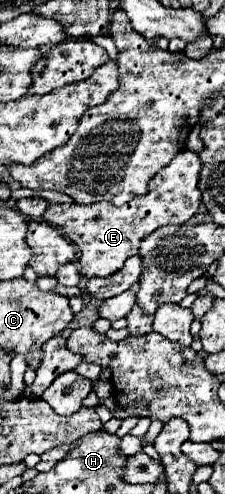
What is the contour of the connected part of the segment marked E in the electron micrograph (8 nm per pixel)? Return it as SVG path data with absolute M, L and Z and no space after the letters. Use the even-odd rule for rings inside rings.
M181 150L169 162L169 166L165 166L161 174L157 174L157 178L149 180L147 194L133 198L125 206L113 206L111 202L97 202L89 206L49 204L43 220L61 230L63 236L79 246L79 252L83 252L83 260L79 260L79 264L85 278L109 276L117 272L129 256L139 252L139 242L145 236L165 224L185 224L197 212L201 202L201 190L197 188L201 166L203 164L199 160L199 154Z

